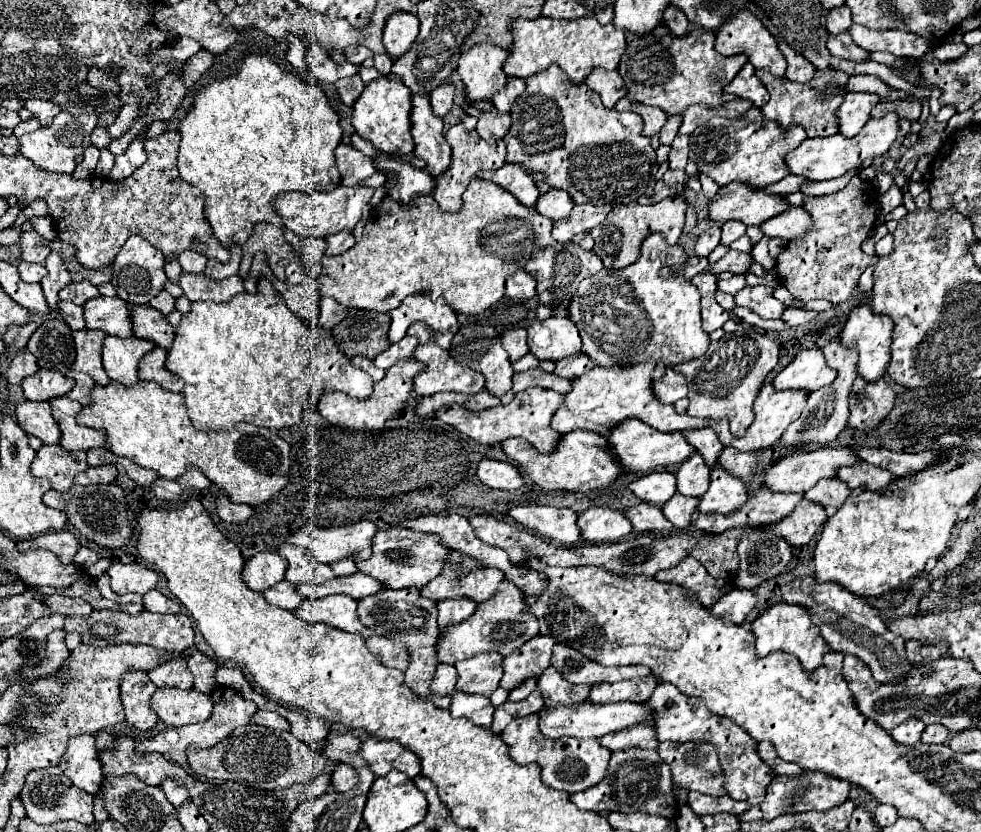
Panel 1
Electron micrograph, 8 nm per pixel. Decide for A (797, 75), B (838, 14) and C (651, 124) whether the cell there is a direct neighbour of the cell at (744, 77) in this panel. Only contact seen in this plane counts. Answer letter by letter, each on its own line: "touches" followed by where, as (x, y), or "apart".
A: apart
B: apart
C: apart

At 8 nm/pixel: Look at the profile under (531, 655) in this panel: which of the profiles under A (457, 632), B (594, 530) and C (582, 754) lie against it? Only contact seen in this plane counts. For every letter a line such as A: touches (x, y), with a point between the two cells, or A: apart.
A: touches (522, 645)
B: apart
C: apart

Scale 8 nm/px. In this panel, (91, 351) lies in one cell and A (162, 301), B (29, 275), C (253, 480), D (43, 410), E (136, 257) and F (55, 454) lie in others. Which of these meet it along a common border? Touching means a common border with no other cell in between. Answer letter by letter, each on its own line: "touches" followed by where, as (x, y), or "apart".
A: apart
B: apart
C: touches (102, 386)
D: apart
E: apart
F: apart

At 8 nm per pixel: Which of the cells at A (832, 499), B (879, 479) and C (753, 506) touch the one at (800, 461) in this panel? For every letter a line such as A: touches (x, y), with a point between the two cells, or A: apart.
A: touches (819, 480)
B: touches (847, 466)
C: touches (786, 491)

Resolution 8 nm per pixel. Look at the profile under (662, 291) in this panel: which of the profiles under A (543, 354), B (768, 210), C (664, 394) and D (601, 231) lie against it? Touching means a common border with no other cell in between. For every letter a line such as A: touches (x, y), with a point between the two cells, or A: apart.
A: touches (578, 332)
B: apart
C: touches (663, 374)
D: touches (640, 250)

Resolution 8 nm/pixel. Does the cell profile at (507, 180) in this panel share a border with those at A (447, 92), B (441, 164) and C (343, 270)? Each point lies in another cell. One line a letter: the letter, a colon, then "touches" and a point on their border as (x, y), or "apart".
A: apart
B: apart
C: touches (505, 190)

